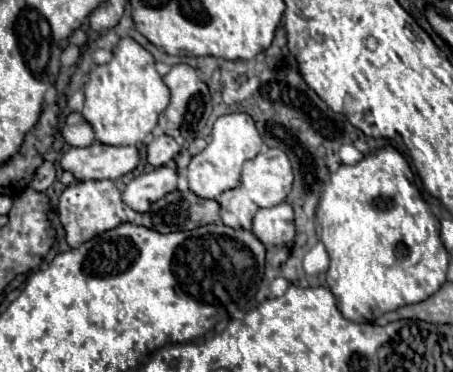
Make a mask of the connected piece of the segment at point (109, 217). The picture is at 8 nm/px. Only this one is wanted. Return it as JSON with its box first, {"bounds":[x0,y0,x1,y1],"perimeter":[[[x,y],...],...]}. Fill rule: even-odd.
{"bounds":[58,181,140,249],"perimeter":[[[78,181],[62,191],[58,203],[58,217],[66,231],[66,243],[74,249],[88,239],[106,233],[122,223],[138,223],[140,215],[122,201],[122,195],[114,181]]]}

